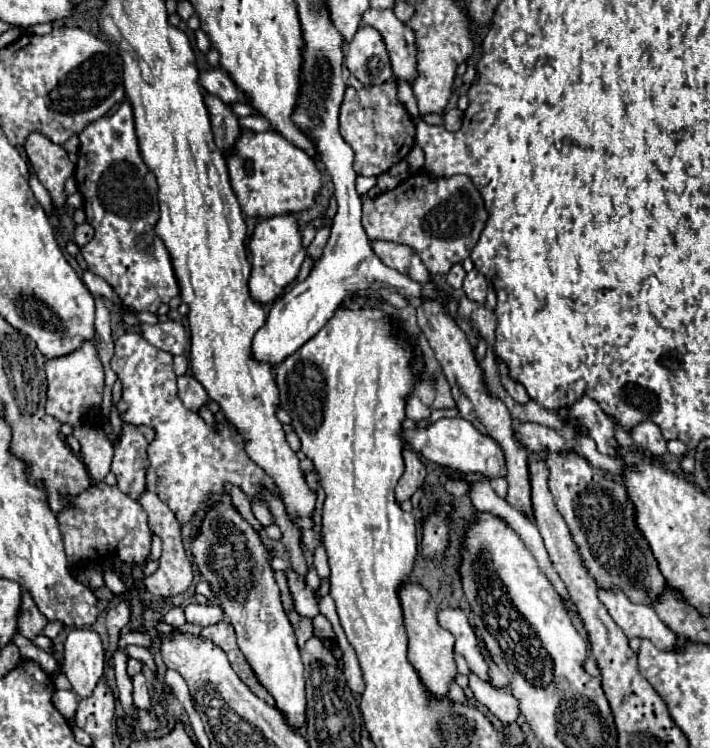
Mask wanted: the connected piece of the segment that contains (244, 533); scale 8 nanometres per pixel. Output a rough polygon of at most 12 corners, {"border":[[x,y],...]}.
{"border":[[231,504],[191,542],[199,572],[285,724],[303,662],[267,546]]}

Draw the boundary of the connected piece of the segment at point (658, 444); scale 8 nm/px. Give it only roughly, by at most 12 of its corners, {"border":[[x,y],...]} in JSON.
{"border":[[643,420],[629,430],[635,446],[651,456],[667,452],[659,426]]}

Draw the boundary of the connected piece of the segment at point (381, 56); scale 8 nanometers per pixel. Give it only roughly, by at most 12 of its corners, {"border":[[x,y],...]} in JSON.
{"border":[[359,26],[345,66],[361,84],[393,76],[381,34]]}

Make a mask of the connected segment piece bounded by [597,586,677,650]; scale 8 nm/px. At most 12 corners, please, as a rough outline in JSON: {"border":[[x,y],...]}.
{"border":[[619,586],[599,600],[627,638],[669,650],[677,636],[651,606],[633,604]]}

